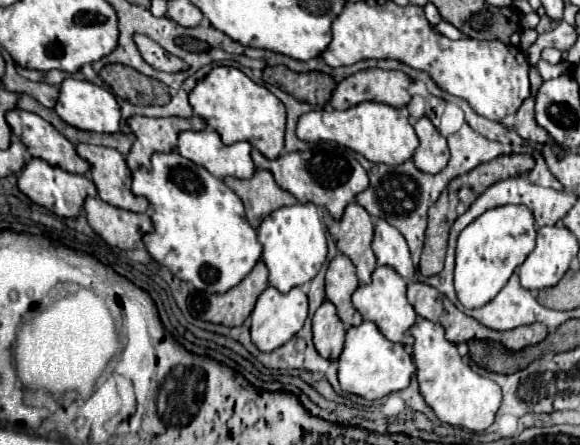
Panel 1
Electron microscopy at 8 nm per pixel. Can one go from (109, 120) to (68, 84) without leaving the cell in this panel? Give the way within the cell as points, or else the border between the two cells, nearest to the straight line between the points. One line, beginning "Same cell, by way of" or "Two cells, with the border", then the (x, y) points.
Same cell, by way of (106, 109), (78, 105)

